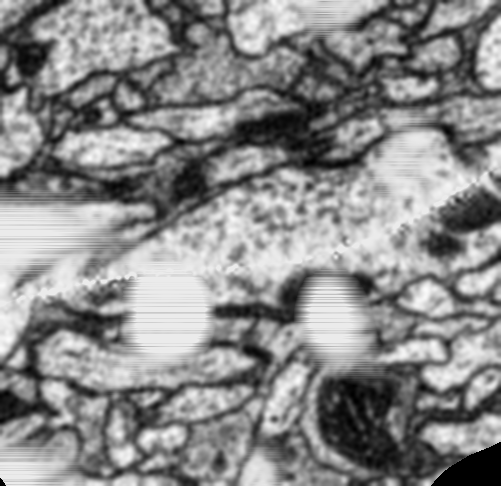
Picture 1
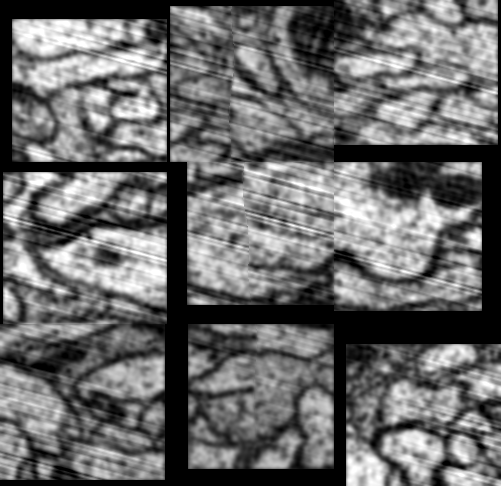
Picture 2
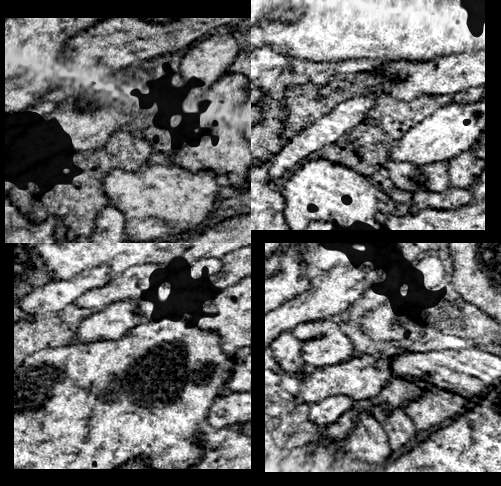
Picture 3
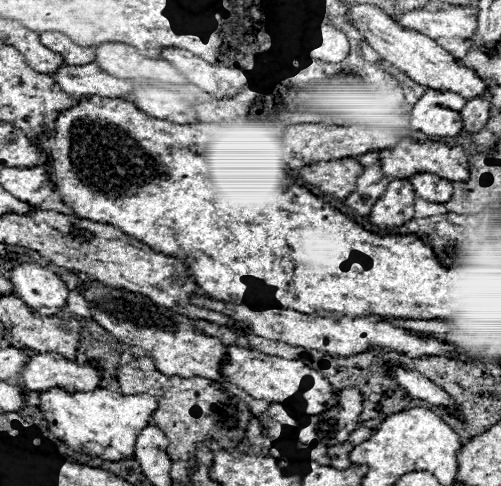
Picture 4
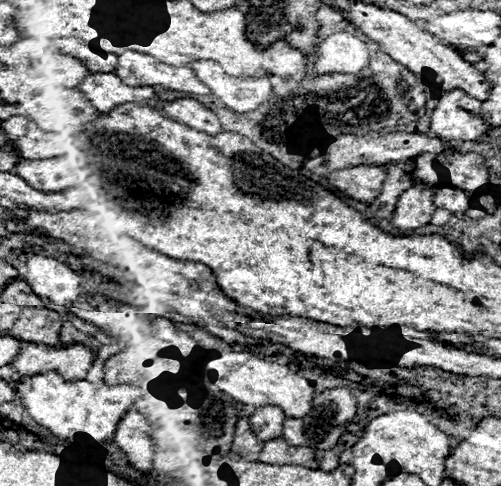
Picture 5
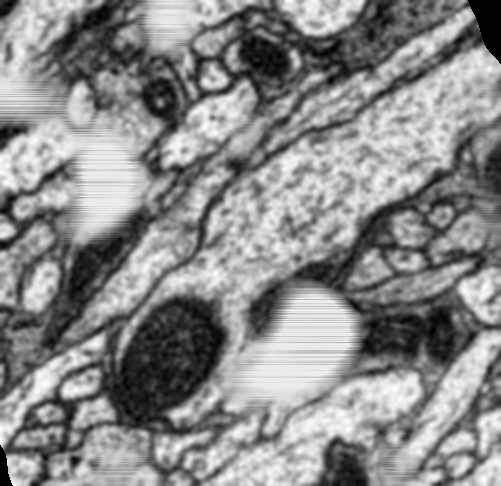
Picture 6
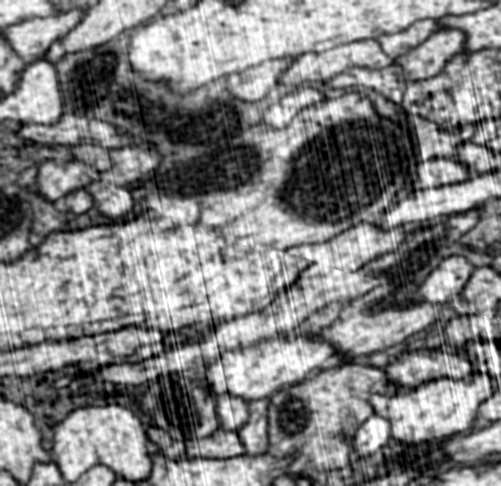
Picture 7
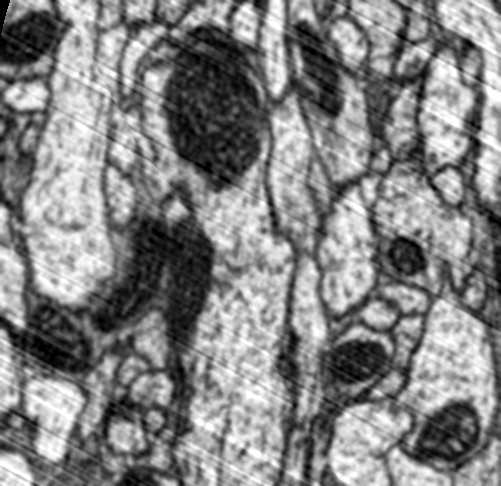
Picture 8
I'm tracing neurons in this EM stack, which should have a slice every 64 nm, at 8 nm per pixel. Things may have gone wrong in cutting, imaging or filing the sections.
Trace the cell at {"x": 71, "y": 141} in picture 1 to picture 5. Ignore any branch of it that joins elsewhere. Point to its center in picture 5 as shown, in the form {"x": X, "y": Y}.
{"x": 253, "y": 383}

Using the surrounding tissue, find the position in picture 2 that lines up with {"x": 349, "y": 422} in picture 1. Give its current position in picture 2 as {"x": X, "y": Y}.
{"x": 315, "y": 33}

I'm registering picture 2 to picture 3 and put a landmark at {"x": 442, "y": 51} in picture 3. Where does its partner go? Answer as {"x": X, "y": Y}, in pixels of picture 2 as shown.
{"x": 200, "y": 284}

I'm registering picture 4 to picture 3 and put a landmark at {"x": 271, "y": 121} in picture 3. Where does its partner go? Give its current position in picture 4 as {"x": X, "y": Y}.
{"x": 471, "y": 376}

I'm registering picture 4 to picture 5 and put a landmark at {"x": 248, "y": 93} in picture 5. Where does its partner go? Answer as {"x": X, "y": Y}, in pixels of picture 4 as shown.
{"x": 231, "y": 85}

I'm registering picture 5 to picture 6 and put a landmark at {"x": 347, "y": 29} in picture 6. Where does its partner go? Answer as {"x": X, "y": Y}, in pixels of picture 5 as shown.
{"x": 410, "y": 409}

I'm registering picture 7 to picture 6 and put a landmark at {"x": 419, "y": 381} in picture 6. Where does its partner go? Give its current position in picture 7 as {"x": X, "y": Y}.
{"x": 135, "y": 45}

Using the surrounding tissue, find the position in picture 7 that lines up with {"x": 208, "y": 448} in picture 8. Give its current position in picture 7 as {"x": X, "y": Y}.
{"x": 69, "y": 263}

